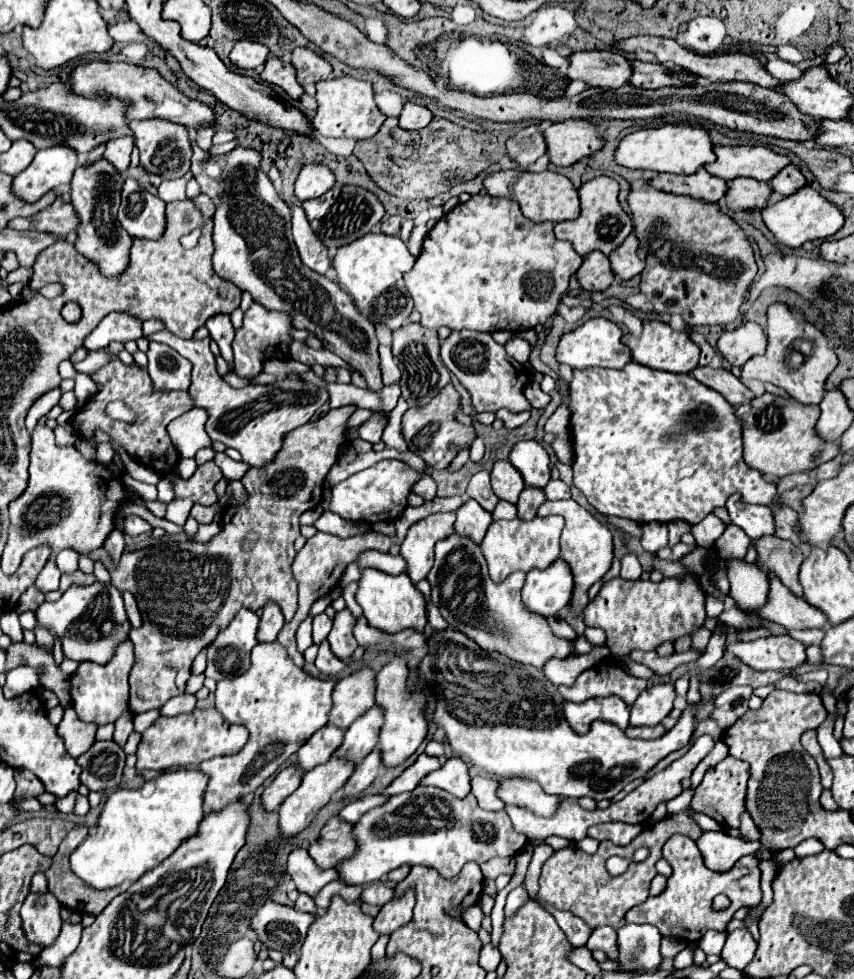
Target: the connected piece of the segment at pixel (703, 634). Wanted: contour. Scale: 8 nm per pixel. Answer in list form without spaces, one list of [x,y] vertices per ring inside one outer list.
[[[704,626],[698,628],[696,632],[692,632],[692,646],[698,650],[706,650],[706,644],[710,640],[710,630],[706,630]]]

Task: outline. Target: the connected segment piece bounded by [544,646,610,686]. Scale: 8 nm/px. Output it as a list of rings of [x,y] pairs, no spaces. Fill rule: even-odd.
[[[594,646],[592,652],[582,656],[572,656],[568,660],[550,660],[550,664],[544,668],[544,674],[554,686],[570,686],[582,670],[598,666],[608,656],[610,650],[606,646]]]

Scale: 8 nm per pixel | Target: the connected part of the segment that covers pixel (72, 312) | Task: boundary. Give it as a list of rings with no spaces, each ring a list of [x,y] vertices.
[[[68,302],[62,306],[62,316],[68,320],[68,322],[76,322],[80,320],[82,312],[80,312],[80,306],[76,302]]]

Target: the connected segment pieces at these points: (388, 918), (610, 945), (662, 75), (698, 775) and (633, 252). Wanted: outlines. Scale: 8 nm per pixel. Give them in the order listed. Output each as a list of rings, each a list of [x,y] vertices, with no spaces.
[[[406,890],[402,896],[392,898],[390,904],[384,904],[380,914],[374,920],[374,928],[378,934],[392,934],[402,924],[410,922],[414,908],[414,890]]]
[[[596,928],[586,944],[590,950],[604,950],[606,956],[616,956],[616,930],[614,928]]]
[[[632,60],[630,66],[632,66],[630,84],[636,88],[656,90],[656,88],[664,88],[664,86],[680,86],[682,84],[678,78],[670,76],[670,70],[662,64],[646,64],[646,62]]]
[[[718,740],[716,746],[708,752],[708,756],[696,766],[696,770],[694,770],[694,774],[692,774],[692,788],[696,788],[696,786],[702,782],[704,774],[706,774],[710,768],[714,768],[720,760],[724,760],[726,756],[728,756],[728,746],[726,746],[722,740]]]
[[[630,234],[628,240],[618,246],[618,252],[614,252],[610,262],[614,276],[620,280],[630,280],[644,270],[644,262],[638,256],[638,240],[634,234]]]

